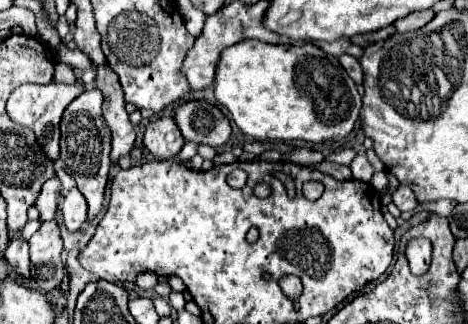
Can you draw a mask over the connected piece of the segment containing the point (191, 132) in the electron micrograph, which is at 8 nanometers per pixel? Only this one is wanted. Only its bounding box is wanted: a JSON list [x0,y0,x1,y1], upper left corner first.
[174,101,232,149]

